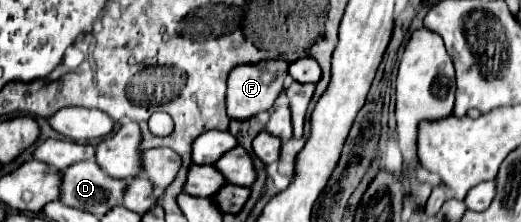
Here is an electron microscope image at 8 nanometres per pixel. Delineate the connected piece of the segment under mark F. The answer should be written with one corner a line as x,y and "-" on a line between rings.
266,59
260,63
236,65
228,75
228,91
226,91
226,107
228,115
234,119
248,119
260,111
268,111
278,93
284,89
284,79
288,77
288,61
282,59

